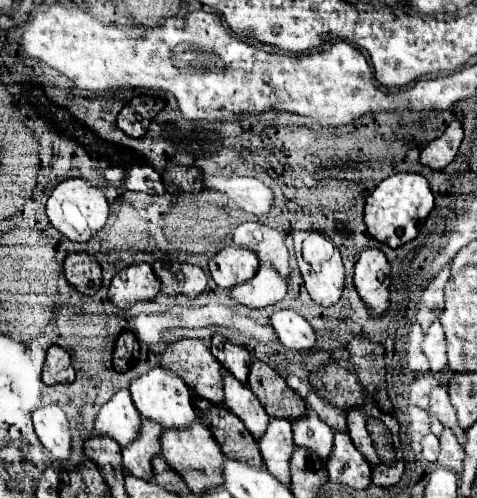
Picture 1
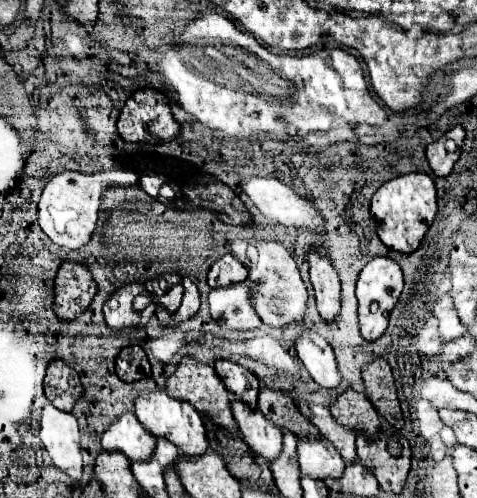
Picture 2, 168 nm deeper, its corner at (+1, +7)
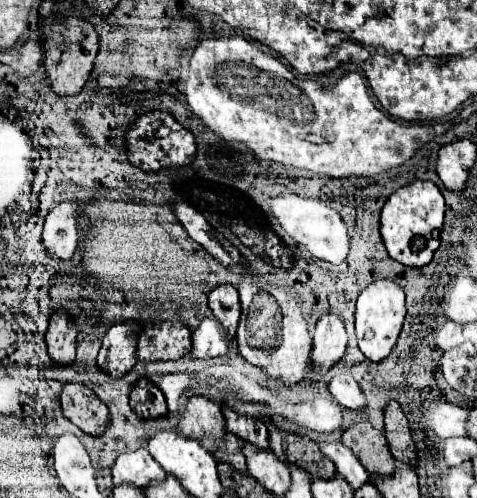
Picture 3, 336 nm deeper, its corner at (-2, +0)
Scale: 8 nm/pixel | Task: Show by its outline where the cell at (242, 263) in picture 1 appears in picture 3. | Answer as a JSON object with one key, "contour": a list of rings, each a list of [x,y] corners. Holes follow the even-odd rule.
{"contour":[[[231,283],[217,285],[209,293],[209,309],[229,331],[229,337],[235,337],[235,329],[237,329],[239,315],[241,315],[241,303],[239,303],[237,289]]]}

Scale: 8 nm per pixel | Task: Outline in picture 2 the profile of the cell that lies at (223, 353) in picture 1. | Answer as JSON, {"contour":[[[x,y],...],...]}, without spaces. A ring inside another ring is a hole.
{"contour":[[[228,360],[216,362],[216,374],[224,382],[226,390],[232,392],[240,402],[244,402],[250,408],[258,408],[258,388],[260,382],[254,374],[250,374],[246,368],[240,368],[238,364],[232,364]]]}

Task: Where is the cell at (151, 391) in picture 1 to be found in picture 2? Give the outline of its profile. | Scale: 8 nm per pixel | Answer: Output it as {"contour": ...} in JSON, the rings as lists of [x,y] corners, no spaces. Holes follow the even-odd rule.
{"contour":[[[166,390],[158,392],[142,392],[136,400],[136,418],[140,424],[152,434],[170,440],[182,456],[202,456],[208,450],[208,440],[206,440],[206,428],[200,418],[200,414],[186,402],[174,400],[166,394]]]}

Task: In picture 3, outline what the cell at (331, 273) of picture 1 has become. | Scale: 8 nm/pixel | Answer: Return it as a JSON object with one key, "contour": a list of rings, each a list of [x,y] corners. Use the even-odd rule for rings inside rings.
{"contour":[[[333,311],[321,315],[315,327],[313,351],[311,351],[311,359],[317,369],[313,375],[307,375],[305,379],[307,381],[317,379],[319,369],[329,369],[331,365],[335,365],[343,357],[345,349],[347,349],[347,335],[341,317],[335,315]]]}

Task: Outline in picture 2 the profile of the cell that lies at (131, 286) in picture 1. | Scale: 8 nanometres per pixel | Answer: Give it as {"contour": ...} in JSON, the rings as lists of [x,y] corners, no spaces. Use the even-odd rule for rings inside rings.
{"contour":[[[128,284],[120,290],[116,290],[108,302],[104,304],[104,320],[106,326],[112,330],[124,330],[124,328],[144,328],[148,320],[154,316],[154,308],[146,308],[142,312],[136,312],[132,308],[132,302],[138,294],[150,296],[142,284]]]}

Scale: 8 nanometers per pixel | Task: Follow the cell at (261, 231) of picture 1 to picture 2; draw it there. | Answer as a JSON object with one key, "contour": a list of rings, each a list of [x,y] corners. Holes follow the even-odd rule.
{"contour":[[[236,240],[232,242],[232,254],[248,268],[248,284],[252,294],[252,306],[268,326],[286,326],[292,322],[302,322],[306,318],[306,302],[308,292],[296,268],[292,254],[280,242],[264,242],[264,240]]]}

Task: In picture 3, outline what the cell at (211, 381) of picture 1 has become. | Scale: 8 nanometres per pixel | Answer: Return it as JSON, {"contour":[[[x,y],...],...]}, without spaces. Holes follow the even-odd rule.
{"contour":[[[193,395],[187,399],[181,421],[177,425],[179,431],[183,431],[183,435],[191,435],[195,439],[199,439],[205,447],[209,447],[211,455],[217,461],[229,463],[233,465],[237,471],[247,473],[247,465],[245,465],[245,455],[243,455],[243,441],[237,439],[237,435],[233,435],[231,431],[225,431],[225,417],[221,413],[221,405],[209,397],[203,395]]]}

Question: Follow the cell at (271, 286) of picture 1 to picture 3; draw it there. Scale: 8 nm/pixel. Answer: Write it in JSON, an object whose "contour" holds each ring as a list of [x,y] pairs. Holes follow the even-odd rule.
{"contour":[[[213,315],[205,317],[203,323],[193,331],[193,355],[195,357],[215,357],[215,355],[225,355],[233,343],[229,343],[229,335],[221,331],[221,323],[213,319]]]}

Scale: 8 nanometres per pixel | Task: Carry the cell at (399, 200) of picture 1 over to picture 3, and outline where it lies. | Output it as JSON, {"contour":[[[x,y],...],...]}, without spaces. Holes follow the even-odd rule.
{"contour":[[[413,181],[411,185],[397,189],[381,209],[381,237],[387,247],[387,253],[397,263],[409,267],[427,265],[439,247],[443,215],[445,215],[445,199],[435,183]]]}

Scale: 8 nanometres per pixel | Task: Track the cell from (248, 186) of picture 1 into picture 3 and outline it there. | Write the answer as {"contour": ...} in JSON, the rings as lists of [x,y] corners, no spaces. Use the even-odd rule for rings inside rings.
{"contour":[[[285,193],[285,195],[271,197],[269,209],[275,215],[277,223],[285,229],[285,233],[295,243],[307,247],[317,259],[323,259],[323,261],[329,261],[329,263],[341,263],[347,257],[347,249],[349,249],[347,227],[345,227],[341,215],[337,211],[333,211],[331,207],[327,207],[323,201]]]}

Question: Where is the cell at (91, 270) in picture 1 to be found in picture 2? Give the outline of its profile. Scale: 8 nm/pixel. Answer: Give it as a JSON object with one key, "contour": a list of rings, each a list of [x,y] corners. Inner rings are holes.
{"contour":[[[64,262],[54,278],[54,312],[58,320],[76,320],[92,302],[96,282],[84,264]]]}

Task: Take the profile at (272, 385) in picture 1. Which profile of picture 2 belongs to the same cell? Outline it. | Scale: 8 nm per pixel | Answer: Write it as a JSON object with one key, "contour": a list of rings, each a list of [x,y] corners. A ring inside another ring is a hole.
{"contour":[[[272,388],[260,390],[258,408],[274,426],[288,430],[298,438],[314,440],[320,436],[320,432],[310,424],[310,420],[302,416],[302,412],[296,408],[294,398],[286,392],[272,390]]]}

